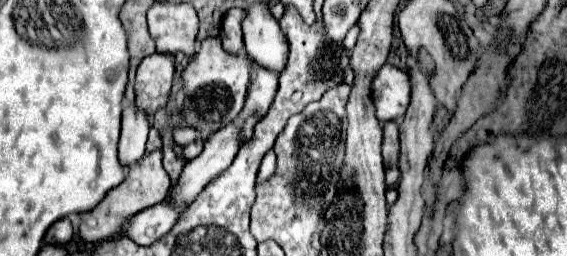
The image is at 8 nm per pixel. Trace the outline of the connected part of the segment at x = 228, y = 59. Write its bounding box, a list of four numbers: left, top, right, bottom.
[182,37,250,137]

